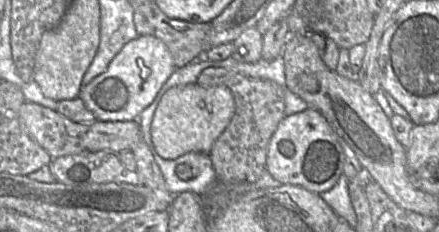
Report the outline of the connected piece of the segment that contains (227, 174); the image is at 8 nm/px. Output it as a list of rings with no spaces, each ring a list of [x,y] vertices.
[[[217,67],[204,69],[196,83],[202,87],[226,86],[235,101],[235,114],[209,153],[218,180],[223,183],[256,182],[266,168],[268,143],[286,116],[284,88],[271,80]]]

